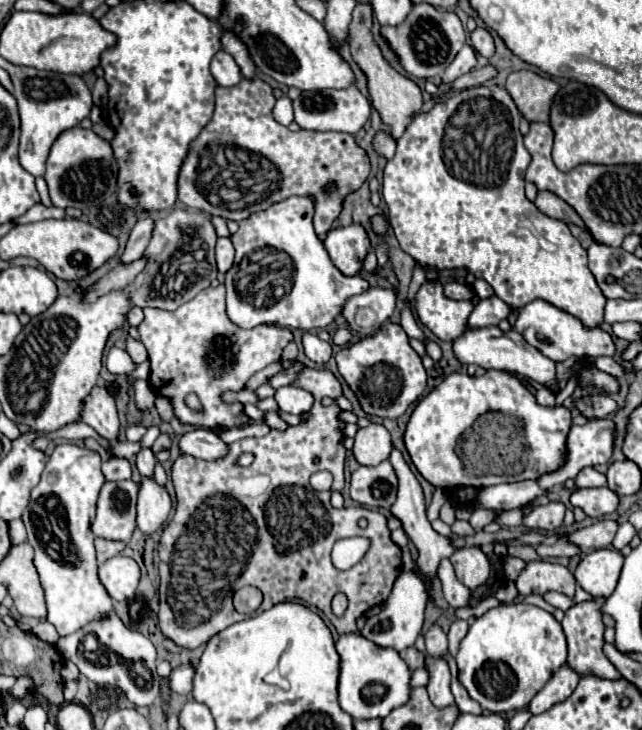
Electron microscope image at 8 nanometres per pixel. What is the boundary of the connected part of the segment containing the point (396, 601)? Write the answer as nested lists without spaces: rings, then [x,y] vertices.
[[[401,571],[401,575],[393,583],[393,591],[387,597],[381,613],[369,617],[361,633],[369,641],[375,641],[375,645],[379,645],[379,647],[391,647],[395,651],[411,647],[415,643],[415,639],[419,637],[421,627],[423,627],[425,607],[429,603],[429,595],[427,593],[429,593],[427,591],[427,583],[415,571]]]

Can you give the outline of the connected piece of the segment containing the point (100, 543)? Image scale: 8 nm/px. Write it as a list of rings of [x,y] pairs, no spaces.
[[[95,539],[95,549],[97,549],[97,561],[103,563],[109,557],[115,557],[117,553],[121,553],[125,547],[125,543],[121,541],[107,541],[107,539]]]

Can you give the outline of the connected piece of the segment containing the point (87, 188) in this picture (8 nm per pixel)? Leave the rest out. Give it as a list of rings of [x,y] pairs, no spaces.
[[[71,127],[63,131],[51,147],[51,153],[47,159],[45,181],[49,185],[49,195],[55,207],[61,207],[61,209],[79,207],[81,211],[87,211],[97,201],[103,201],[107,193],[111,195],[115,193],[117,171],[119,171],[119,165],[115,161],[109,141],[101,139],[91,129]]]

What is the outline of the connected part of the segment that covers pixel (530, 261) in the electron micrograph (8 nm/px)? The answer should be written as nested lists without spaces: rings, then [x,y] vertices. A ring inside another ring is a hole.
[[[499,85],[465,89],[449,97],[445,103],[435,105],[429,113],[417,115],[399,137],[395,157],[385,165],[383,199],[389,207],[393,233],[401,249],[417,263],[439,271],[467,269],[477,279],[485,279],[495,289],[495,295],[515,311],[527,301],[545,299],[547,303],[575,315],[583,327],[601,327],[607,299],[587,267],[587,251],[563,221],[543,217],[543,213],[539,213],[539,209],[535,209],[525,197],[523,177],[531,155],[523,147],[519,121],[521,115],[515,101]],[[455,115],[467,117],[467,121],[457,125],[453,121]],[[469,135],[473,137],[473,145],[467,143]]]

